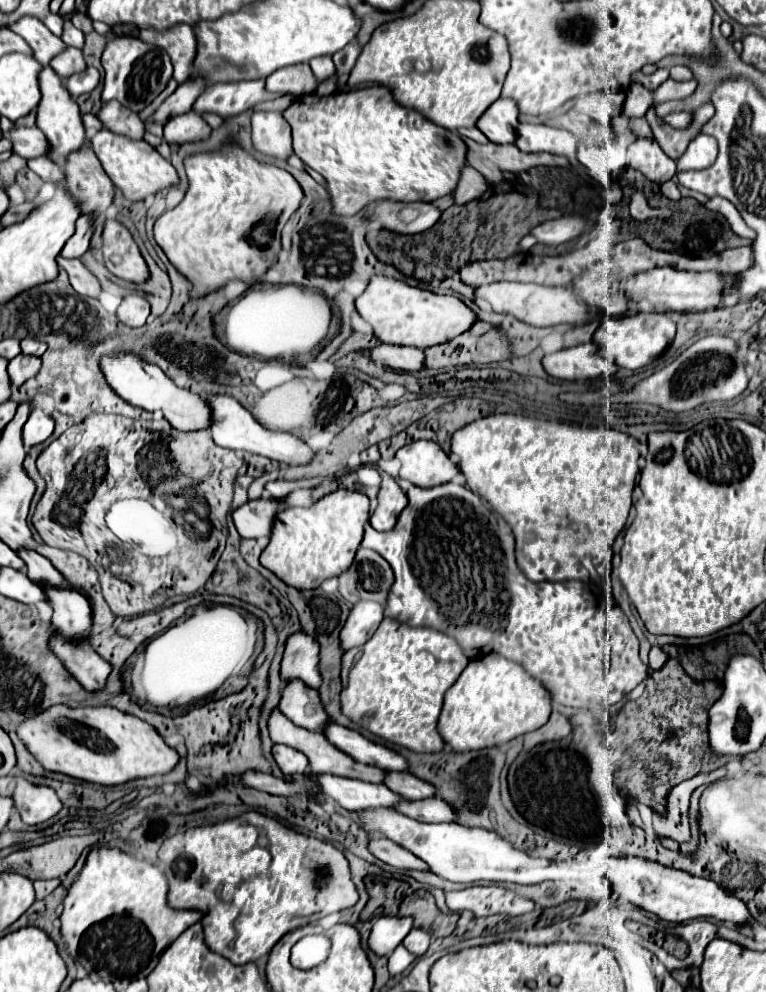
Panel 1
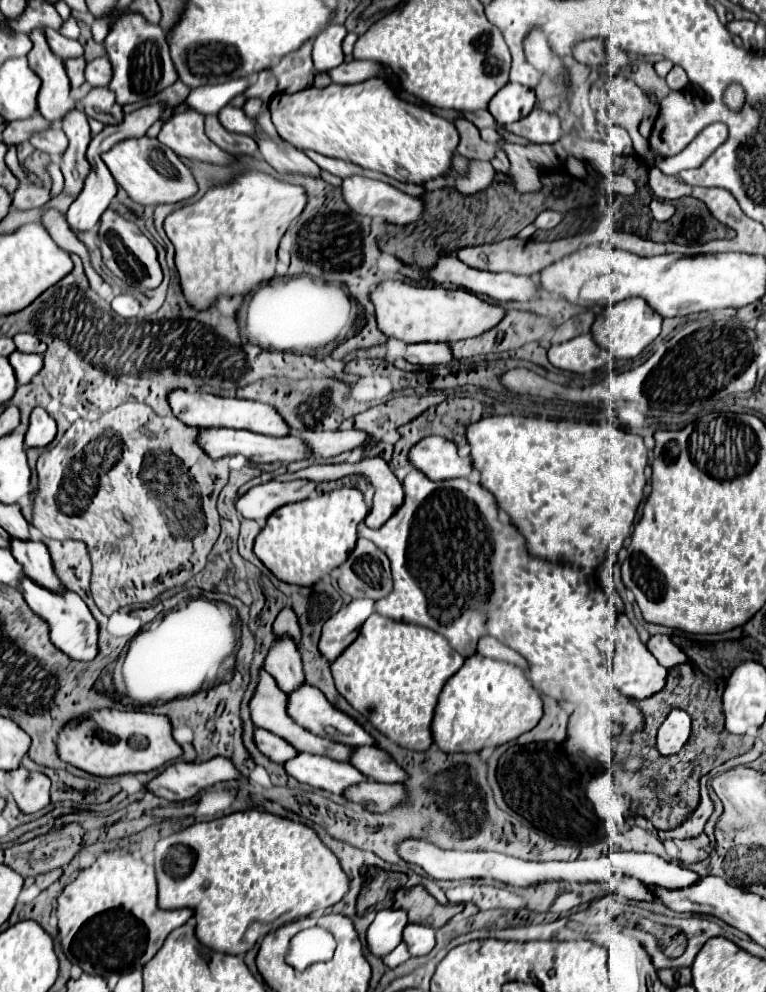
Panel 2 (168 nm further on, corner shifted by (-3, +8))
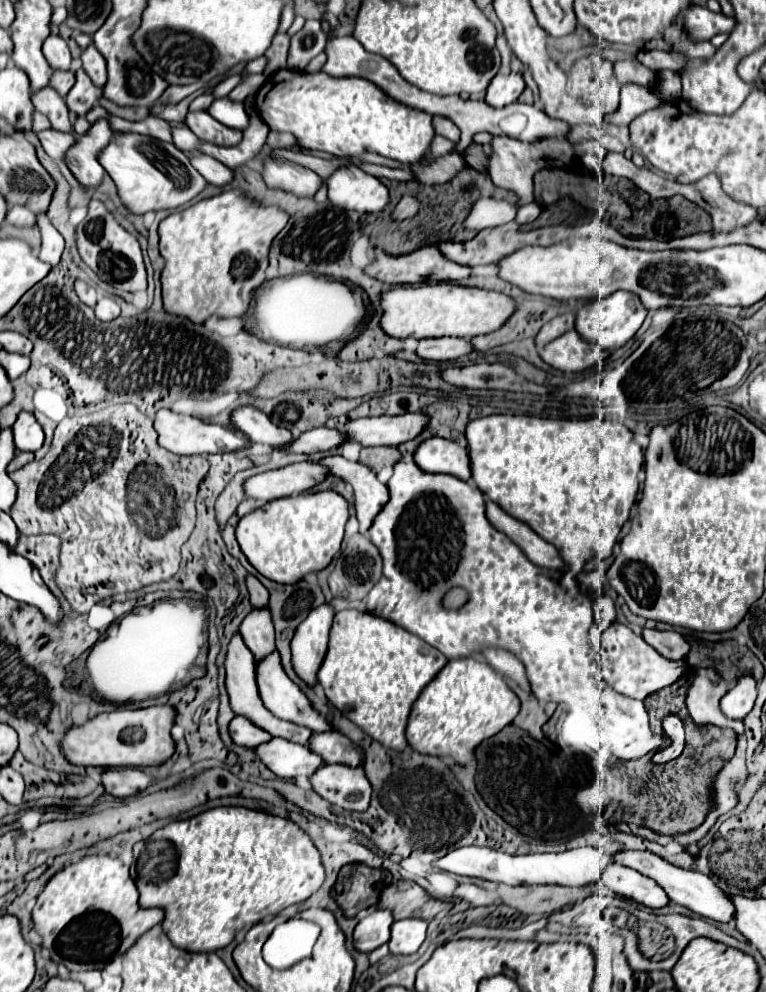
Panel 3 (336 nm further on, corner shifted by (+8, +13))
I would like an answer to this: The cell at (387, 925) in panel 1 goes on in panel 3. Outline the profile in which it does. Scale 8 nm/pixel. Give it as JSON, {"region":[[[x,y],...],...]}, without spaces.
{"region":[[[377,908],[375,912],[359,920],[359,924],[355,926],[355,934],[353,934],[355,948],[359,952],[373,952],[375,948],[379,948],[389,940],[391,924],[393,924],[391,910]]]}

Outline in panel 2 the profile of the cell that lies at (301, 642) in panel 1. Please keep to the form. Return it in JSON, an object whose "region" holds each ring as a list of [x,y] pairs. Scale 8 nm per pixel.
{"region":[[[284,607],[276,621],[274,621],[274,633],[276,635],[292,635],[292,639],[298,643],[300,641],[300,629],[298,629],[298,623],[296,623],[296,615],[290,607]]]}

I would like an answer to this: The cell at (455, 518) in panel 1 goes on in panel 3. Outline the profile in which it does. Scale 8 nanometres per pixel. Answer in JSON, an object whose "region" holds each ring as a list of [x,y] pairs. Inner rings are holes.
{"region":[[[397,462],[397,464],[395,464],[395,472],[393,472],[391,480],[387,482],[387,486],[389,486],[389,496],[391,496],[391,498],[389,498],[389,502],[385,504],[385,508],[377,514],[373,526],[371,526],[369,532],[367,532],[369,540],[379,548],[381,558],[383,558],[383,576],[381,576],[381,580],[373,586],[373,590],[369,592],[369,596],[367,596],[367,600],[365,600],[365,602],[367,602],[367,612],[371,612],[371,614],[375,614],[375,616],[379,616],[379,618],[391,620],[391,622],[395,622],[397,626],[403,626],[405,630],[417,634],[421,640],[425,640],[425,642],[431,644],[433,648],[441,650],[449,660],[477,654],[477,652],[479,652],[481,648],[485,648],[485,646],[499,646],[499,648],[505,648],[505,650],[513,652],[513,654],[525,664],[525,668],[527,668],[527,680],[529,680],[529,684],[531,684],[531,690],[533,690],[533,694],[539,698],[539,702],[543,702],[543,704],[547,704],[547,702],[565,702],[565,704],[571,704],[571,706],[573,706],[573,698],[591,698],[591,696],[593,696],[593,698],[597,698],[597,702],[599,702],[601,706],[609,708],[609,712],[613,712],[613,706],[615,706],[615,716],[619,716],[619,720],[615,720],[615,724],[619,722],[619,728],[617,728],[617,734],[611,736],[611,742],[609,742],[609,744],[611,744],[611,752],[613,752],[617,758],[621,758],[621,760],[641,758],[641,756],[645,756],[647,752],[661,748],[663,740],[661,740],[661,736],[653,736],[653,734],[651,734],[647,712],[645,712],[645,708],[641,706],[643,702],[641,702],[641,700],[631,700],[631,698],[627,698],[627,696],[621,696],[621,694],[613,692],[613,690],[603,682],[603,678],[601,678],[601,674],[599,674],[599,654],[593,650],[593,646],[591,646],[591,644],[587,642],[587,638],[585,638],[587,630],[593,626],[593,612],[591,612],[591,608],[587,608],[589,612],[571,612],[571,608],[575,608],[575,606],[571,606],[571,604],[573,604],[573,596],[569,596],[567,590],[553,578],[553,572],[535,566],[535,564],[523,554],[523,550],[521,550],[515,542],[511,542],[511,538],[507,538],[507,534],[503,534],[503,532],[499,532],[497,528],[491,526],[491,522],[489,522],[487,516],[485,516],[485,496],[481,494],[481,490],[479,490],[473,482],[459,480],[459,478],[455,478],[455,476],[451,476],[451,474],[427,474],[427,472],[419,470],[419,468],[415,466],[415,462]],[[457,586],[459,586],[459,588],[465,588],[465,590],[469,592],[469,600],[467,600],[465,606],[461,606],[461,608],[457,608],[457,610],[447,610],[447,608],[443,606],[443,598],[445,598],[445,594],[447,594],[451,588],[457,588]]]}

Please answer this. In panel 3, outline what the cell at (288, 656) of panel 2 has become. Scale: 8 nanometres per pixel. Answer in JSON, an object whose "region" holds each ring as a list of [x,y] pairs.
{"region":[[[253,610],[241,624],[241,636],[247,648],[253,652],[255,662],[261,662],[275,652],[275,632],[273,632],[273,618],[269,610]]]}

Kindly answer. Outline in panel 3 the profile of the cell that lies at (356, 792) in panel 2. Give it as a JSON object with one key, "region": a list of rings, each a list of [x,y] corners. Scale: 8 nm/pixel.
{"region":[[[325,764],[321,766],[321,770],[317,770],[317,774],[311,776],[311,784],[313,790],[323,796],[327,802],[341,806],[345,810],[367,810],[369,806],[369,798],[371,798],[371,782],[365,778],[365,770],[363,768],[349,768],[343,764]]]}

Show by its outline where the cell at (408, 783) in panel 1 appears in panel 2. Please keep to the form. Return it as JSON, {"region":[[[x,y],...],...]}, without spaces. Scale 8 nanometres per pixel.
{"region":[[[376,745],[368,747],[352,747],[350,763],[368,779],[382,781],[382,783],[402,783],[406,779],[406,773],[402,767],[396,765],[396,761],[382,751]]]}

